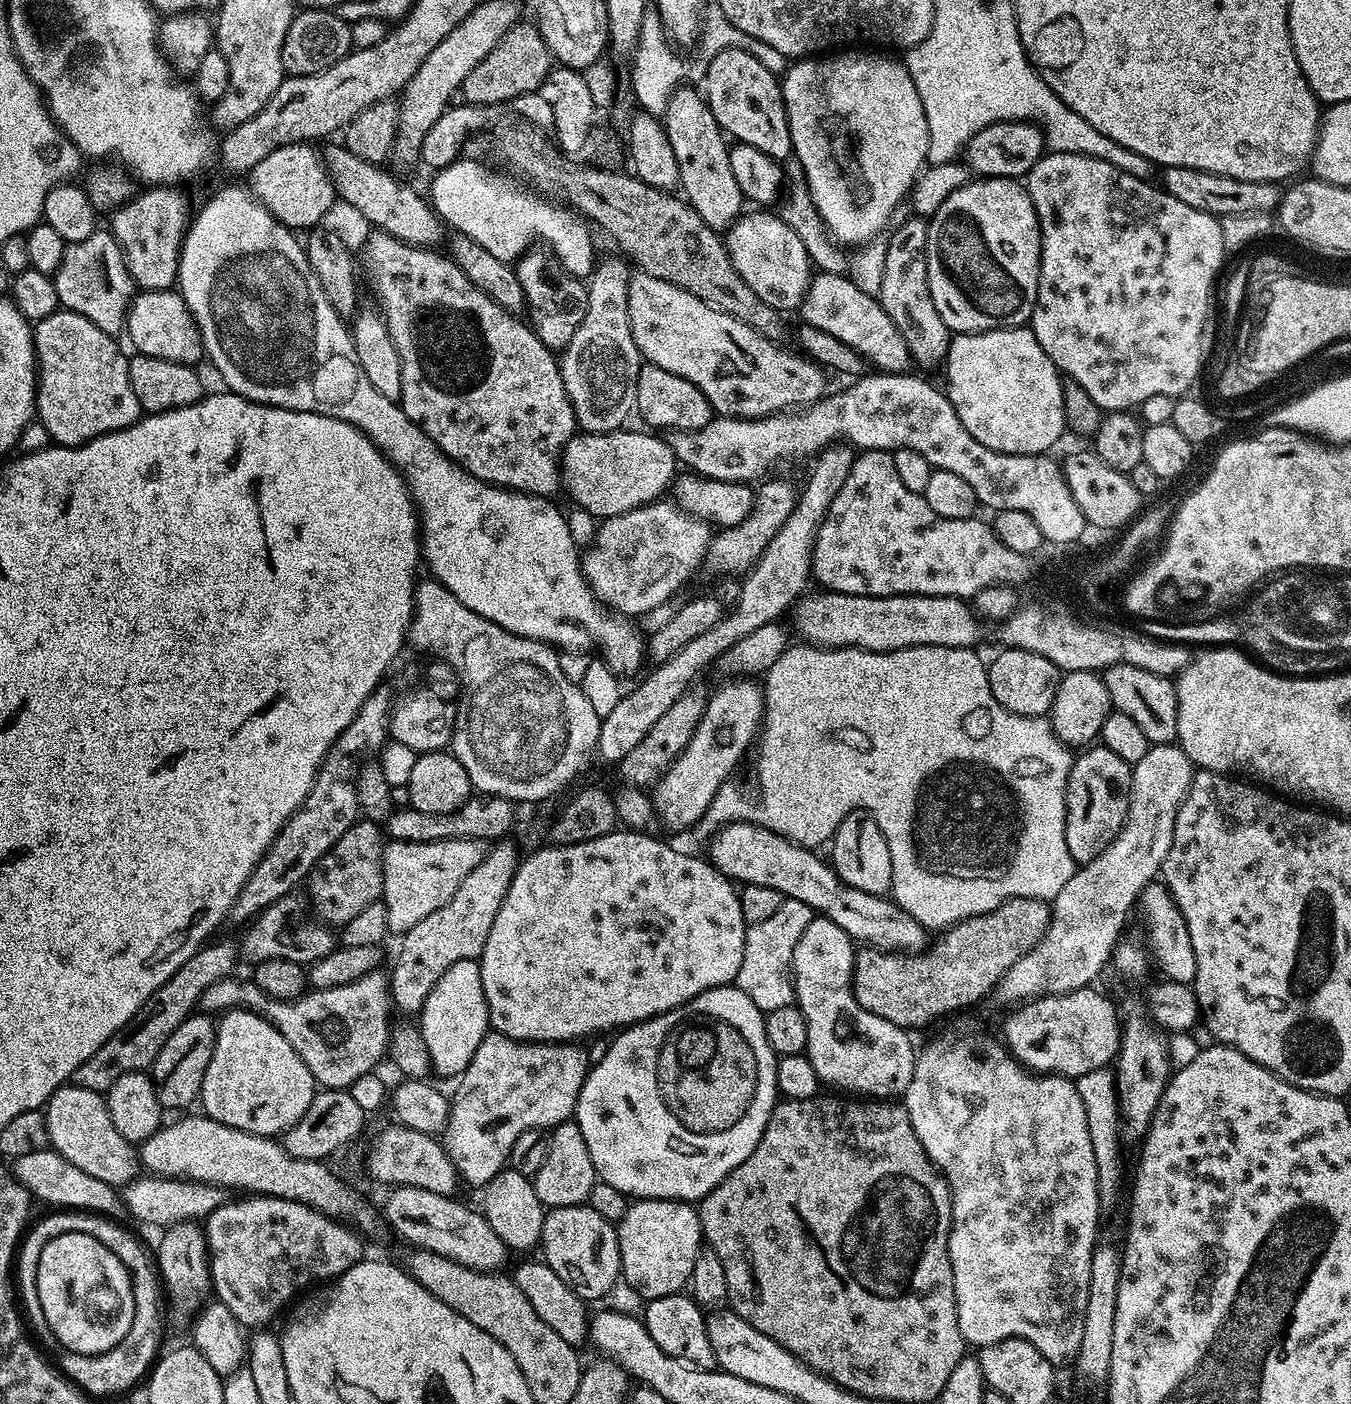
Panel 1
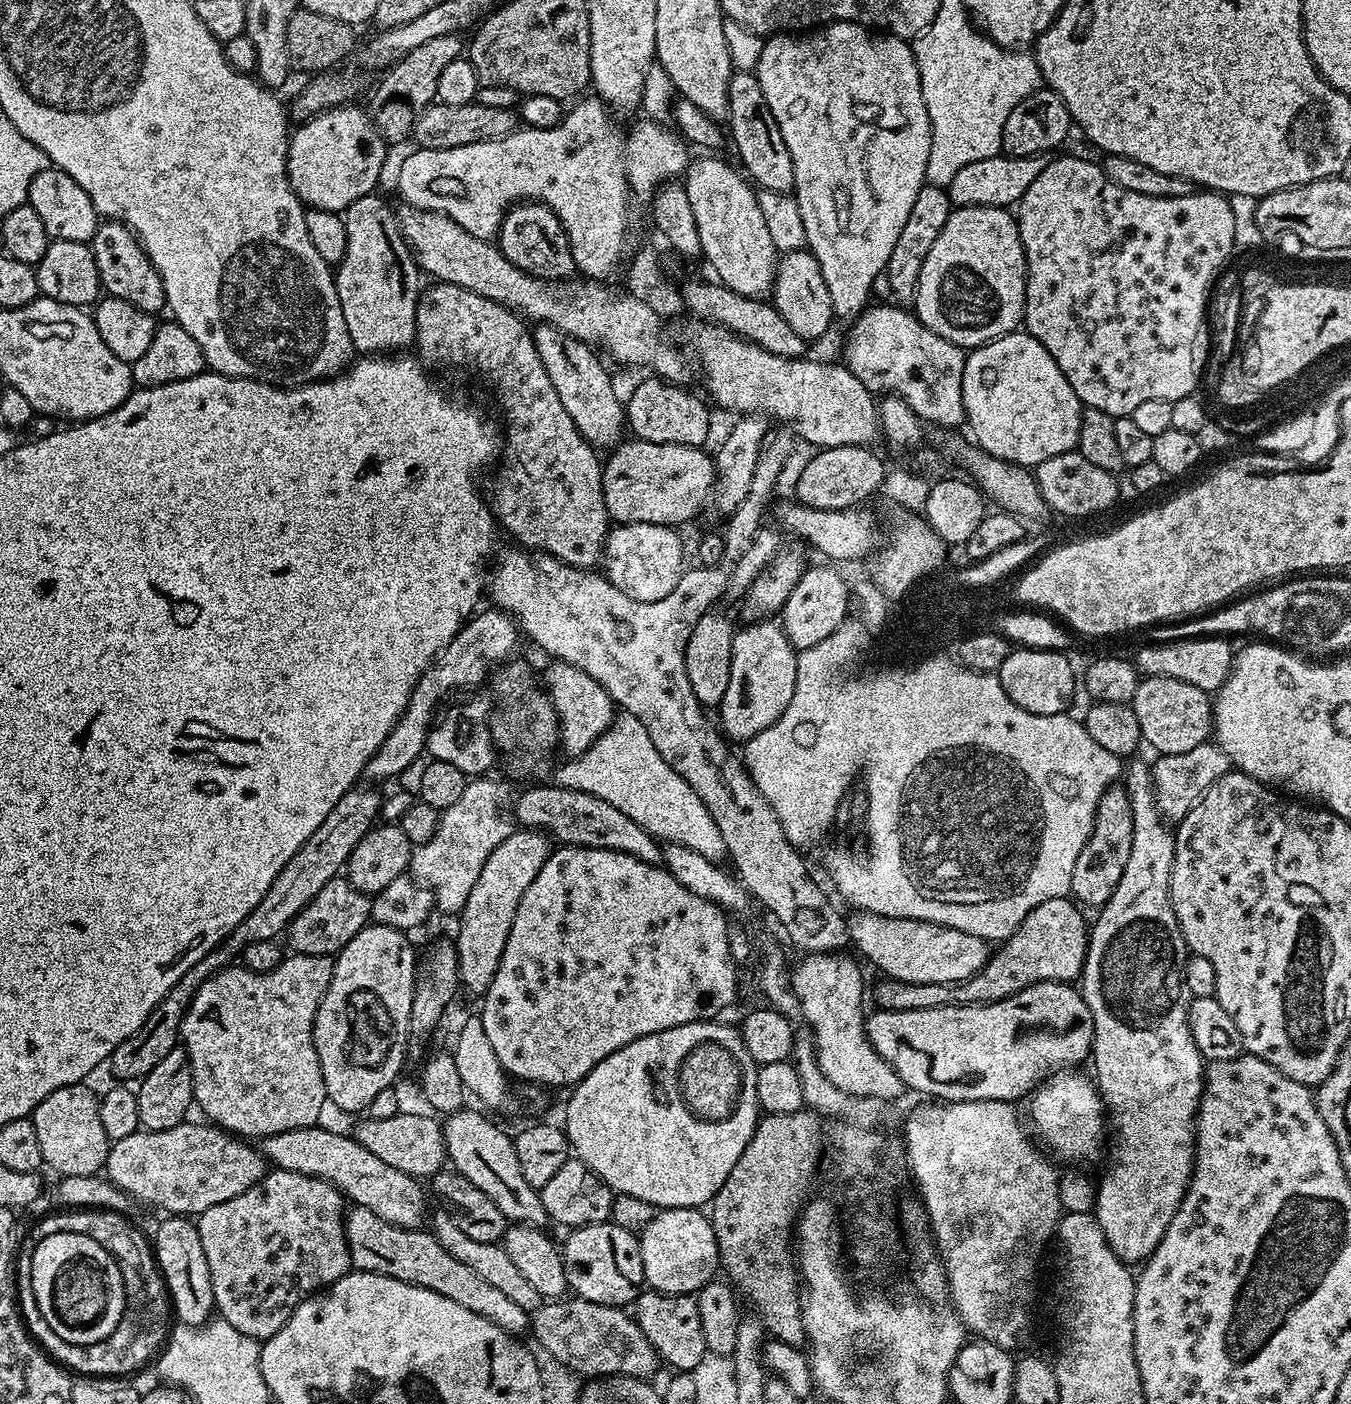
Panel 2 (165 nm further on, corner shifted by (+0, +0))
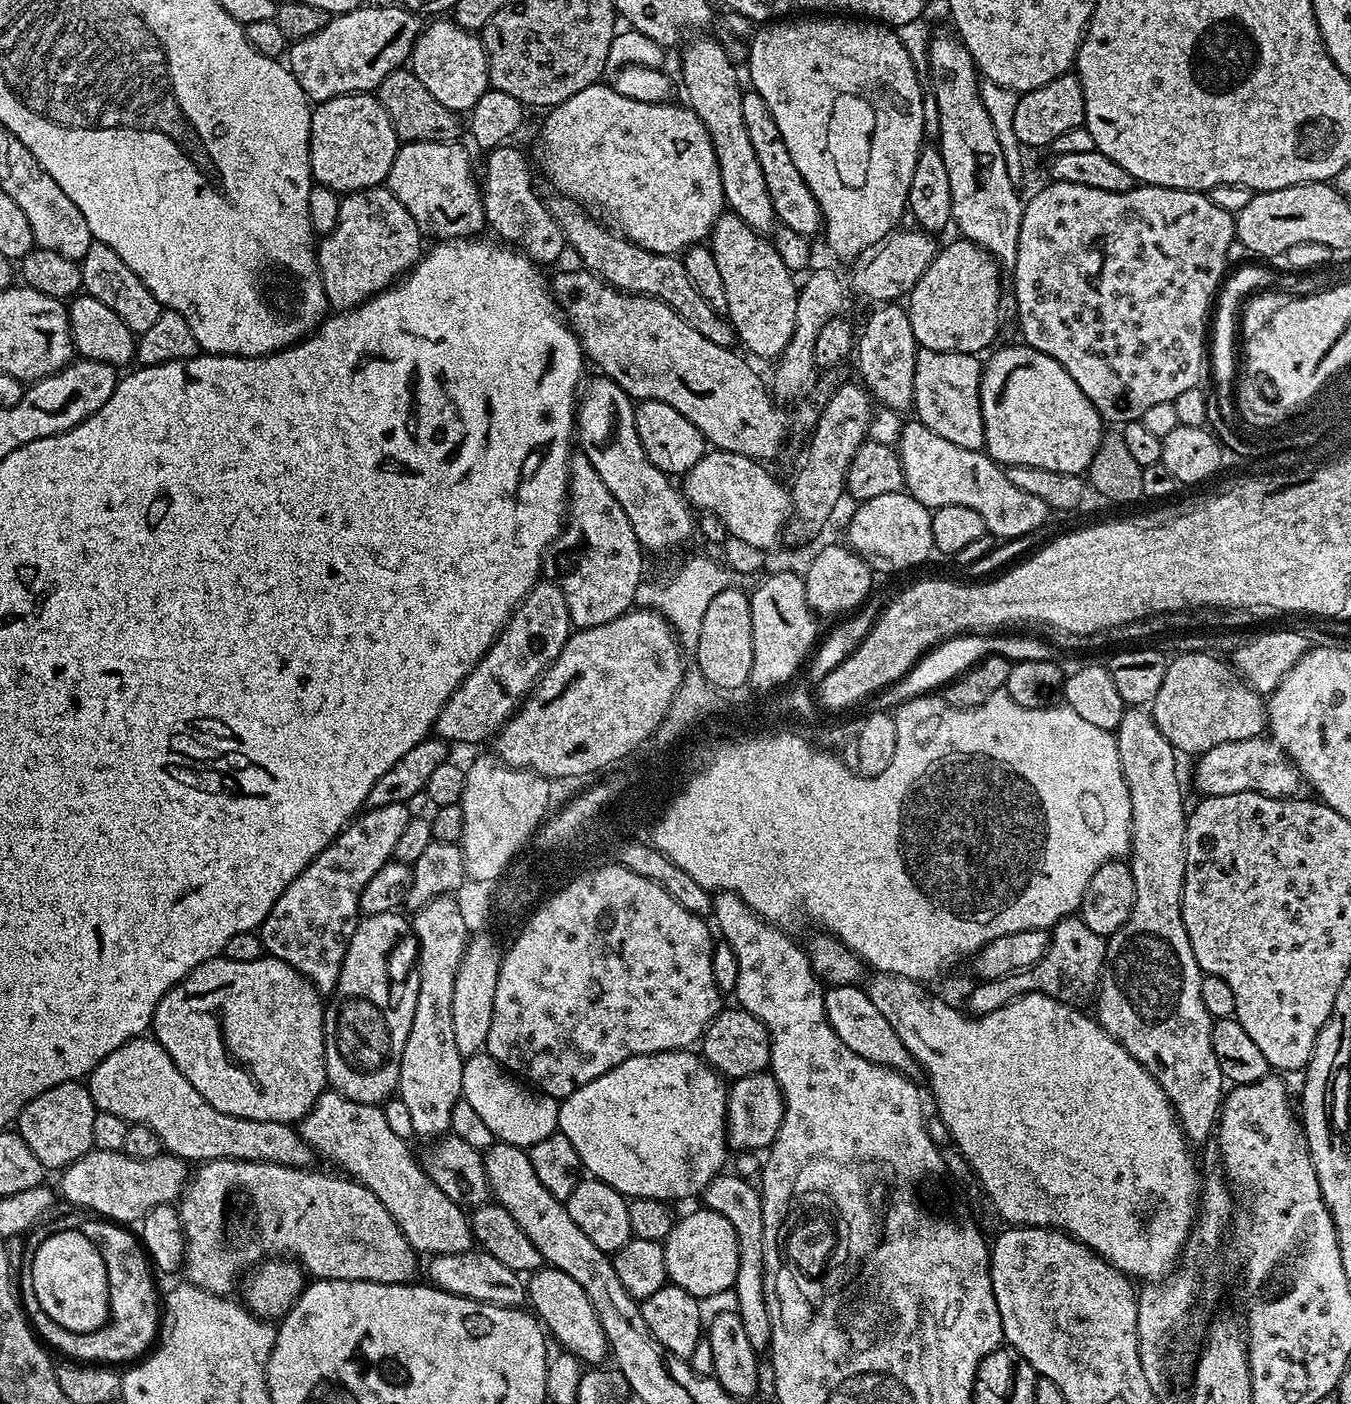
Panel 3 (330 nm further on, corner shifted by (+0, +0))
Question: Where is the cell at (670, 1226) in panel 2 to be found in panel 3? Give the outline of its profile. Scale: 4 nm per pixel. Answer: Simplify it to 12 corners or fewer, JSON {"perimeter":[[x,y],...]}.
{"perimeter":[[703,1206],[662,1242],[669,1281],[697,1298],[731,1293],[738,1234]]}

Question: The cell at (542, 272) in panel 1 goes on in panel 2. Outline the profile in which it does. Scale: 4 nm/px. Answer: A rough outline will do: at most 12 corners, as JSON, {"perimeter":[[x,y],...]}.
{"perimeter":[[513,204],[498,247],[539,280],[567,281],[574,254],[544,204]]}

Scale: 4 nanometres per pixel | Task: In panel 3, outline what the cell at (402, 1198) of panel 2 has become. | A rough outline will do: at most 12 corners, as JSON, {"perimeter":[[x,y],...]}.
{"perimeter":[[154,1038],[86,1077],[97,1109],[185,1162],[309,1167],[293,1125],[214,1110]]}

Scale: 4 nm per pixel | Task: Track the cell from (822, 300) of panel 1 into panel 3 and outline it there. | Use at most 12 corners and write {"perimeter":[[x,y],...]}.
{"perimeter":[[920,348],[915,419],[984,448],[982,364]]}

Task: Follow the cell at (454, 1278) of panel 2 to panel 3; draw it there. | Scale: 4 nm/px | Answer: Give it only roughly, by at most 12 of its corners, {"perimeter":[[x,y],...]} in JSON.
{"perimeter":[[210,1160],[180,1193],[187,1283],[291,1258],[406,1284],[418,1253],[359,1180]]}

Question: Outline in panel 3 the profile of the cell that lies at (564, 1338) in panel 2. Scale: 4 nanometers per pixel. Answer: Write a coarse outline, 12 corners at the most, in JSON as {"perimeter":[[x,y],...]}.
{"perimeter":[[483,1250],[433,1256],[427,1281],[503,1308],[527,1301],[523,1277]]}

